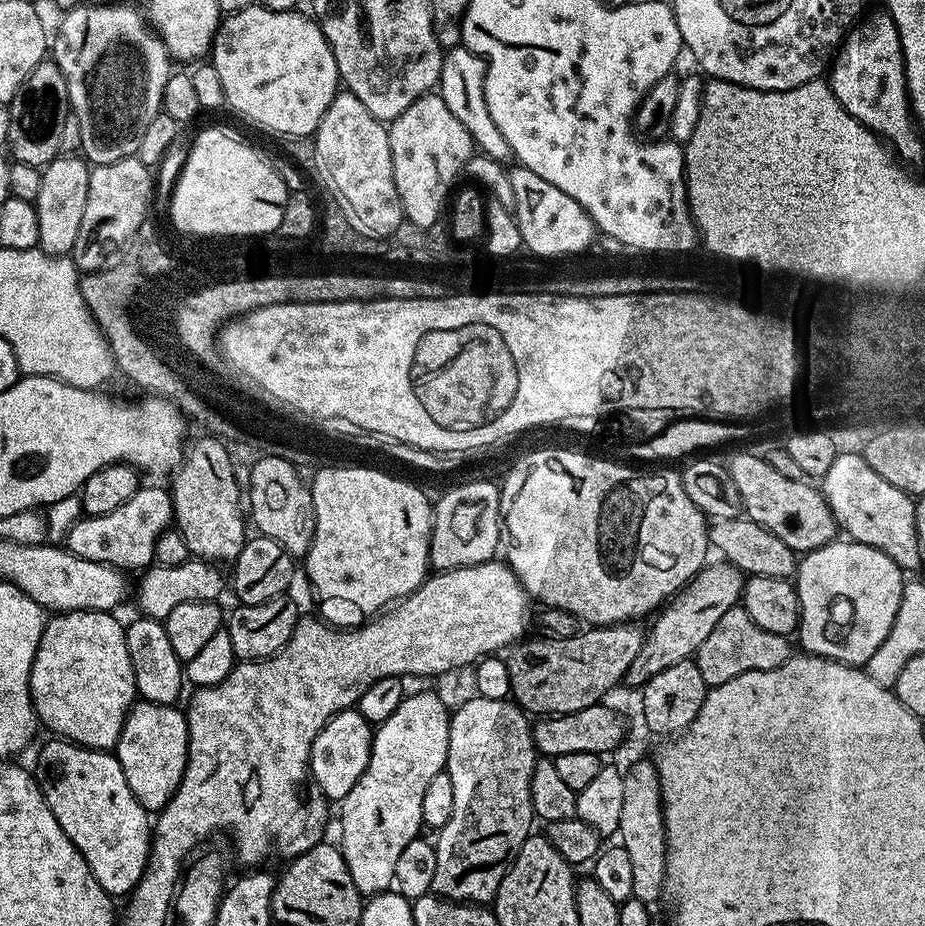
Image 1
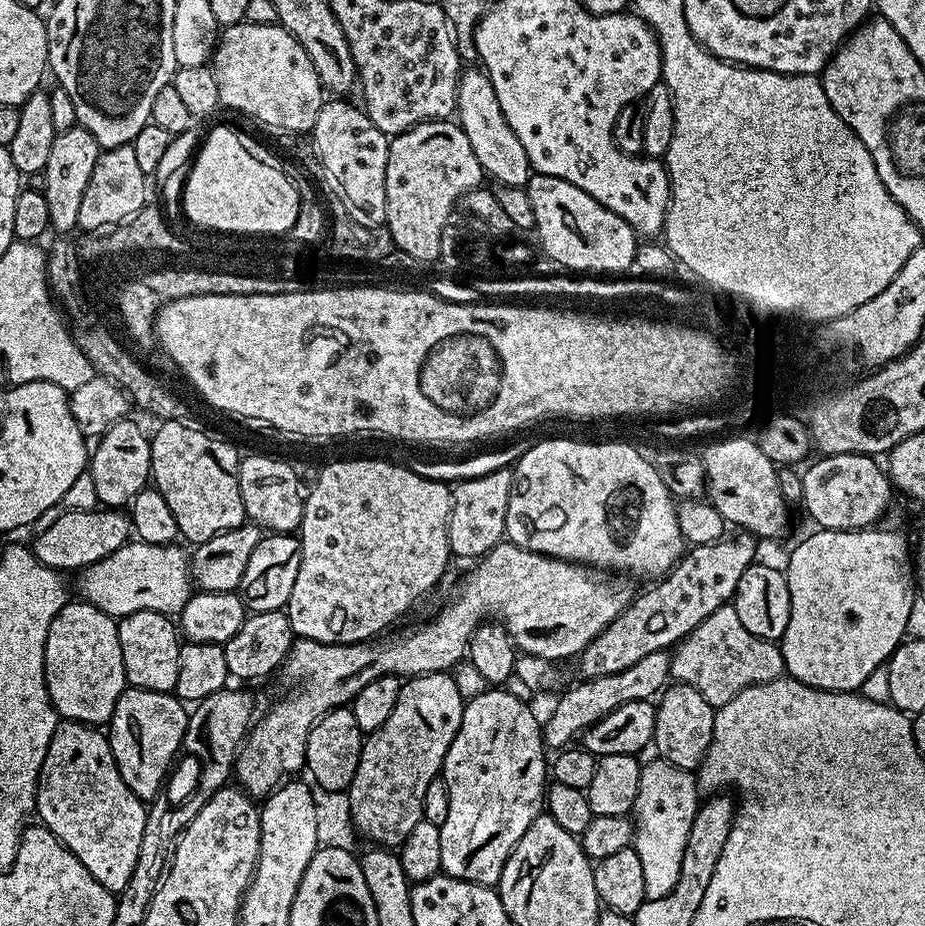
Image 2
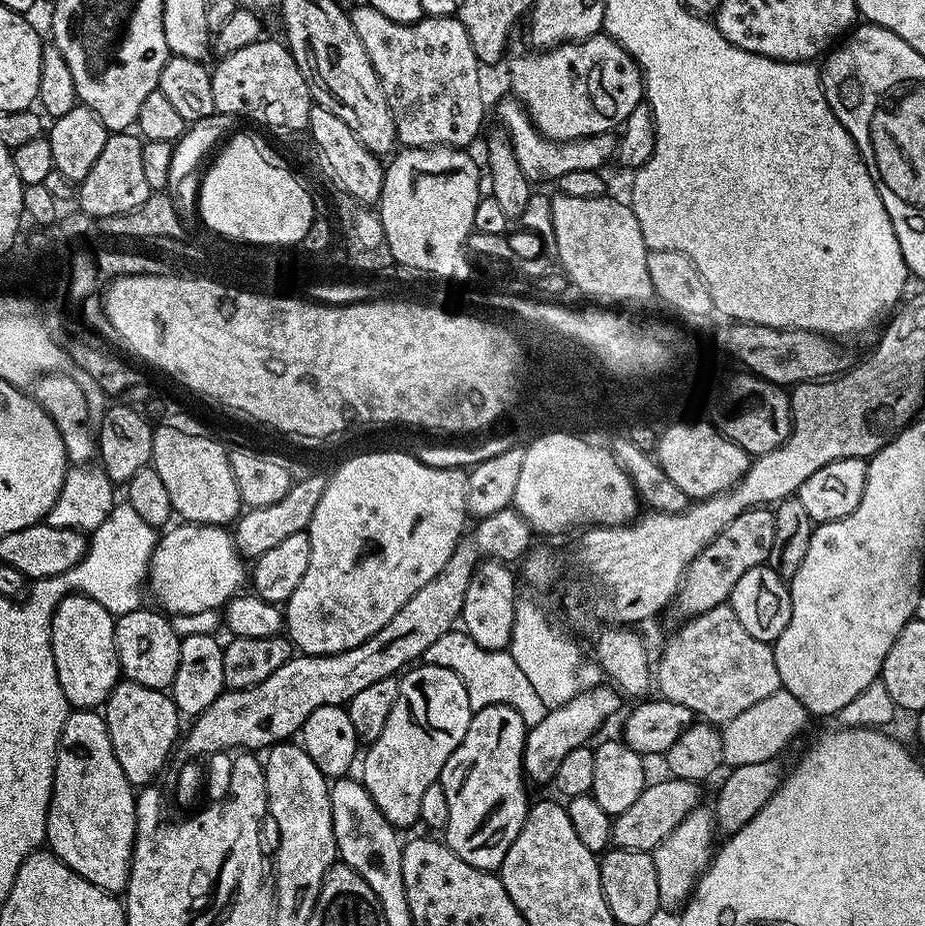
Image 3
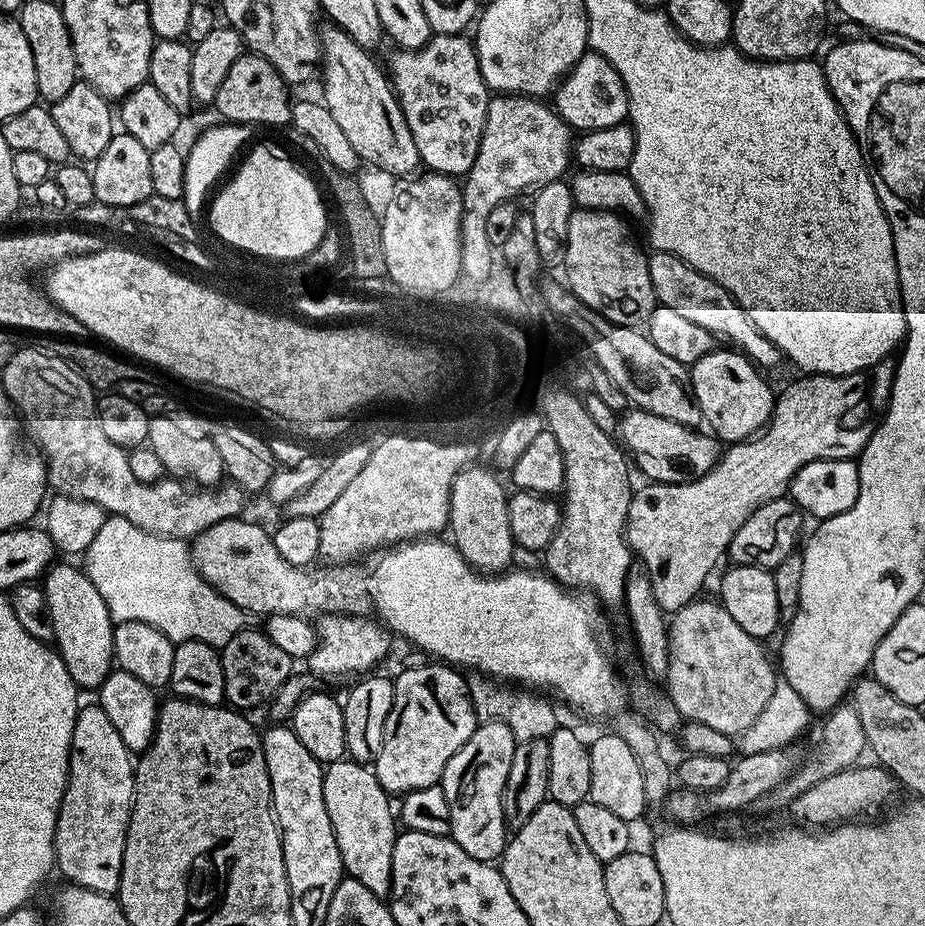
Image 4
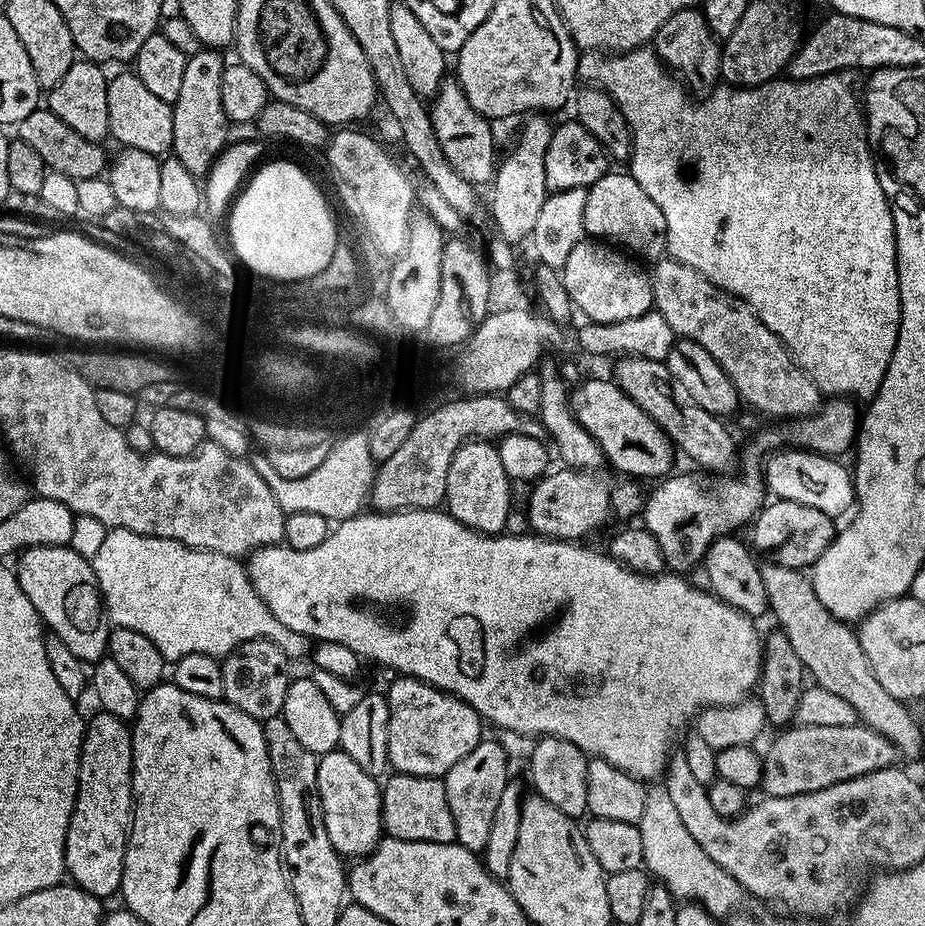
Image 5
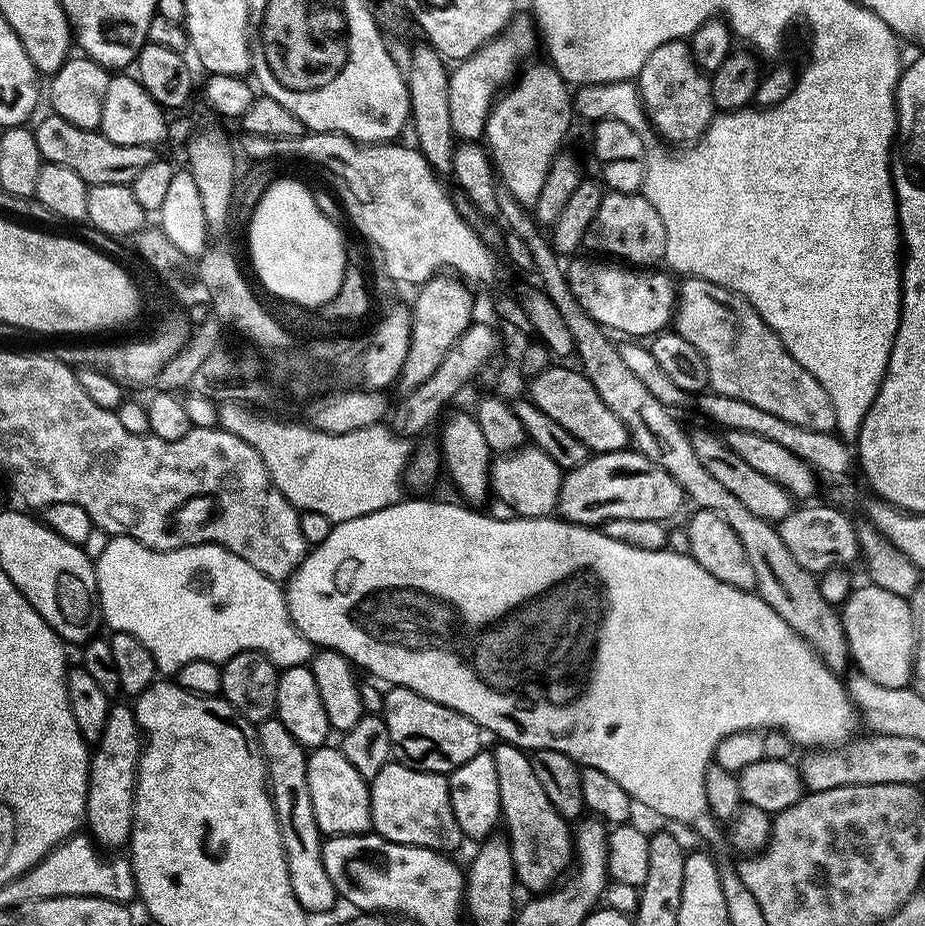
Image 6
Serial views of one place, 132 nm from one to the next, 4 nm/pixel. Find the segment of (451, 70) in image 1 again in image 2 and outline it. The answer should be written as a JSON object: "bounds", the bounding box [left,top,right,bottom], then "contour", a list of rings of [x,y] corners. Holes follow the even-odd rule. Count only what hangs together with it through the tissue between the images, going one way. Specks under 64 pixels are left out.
{"bounds":[455,66,534,188],"contour":[[[468,66],[461,71],[455,115],[466,138],[470,138],[470,146],[474,149],[474,158],[478,158],[481,173],[496,184],[524,188],[534,169],[526,158],[522,142],[518,142],[518,134],[510,130],[510,122],[506,122],[506,114],[502,114],[502,106],[498,106],[498,94],[494,94],[494,86],[483,67]]]}

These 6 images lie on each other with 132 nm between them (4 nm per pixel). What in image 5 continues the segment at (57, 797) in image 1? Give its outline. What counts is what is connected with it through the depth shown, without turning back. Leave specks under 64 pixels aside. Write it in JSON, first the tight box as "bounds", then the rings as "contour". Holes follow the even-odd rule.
{"bounds":[64,710,134,898],"contour":[[[103,710],[97,711],[97,716],[88,716],[84,726],[84,741],[80,747],[80,769],[78,770],[78,786],[76,787],[76,801],[72,817],[66,830],[66,842],[64,843],[64,866],[71,883],[77,888],[86,890],[91,896],[107,898],[107,896],[116,896],[120,890],[122,882],[122,870],[124,869],[124,855],[128,849],[128,833],[130,831],[130,821],[132,818],[132,809],[134,801],[132,799],[132,730],[125,721],[119,720],[114,714]]]}

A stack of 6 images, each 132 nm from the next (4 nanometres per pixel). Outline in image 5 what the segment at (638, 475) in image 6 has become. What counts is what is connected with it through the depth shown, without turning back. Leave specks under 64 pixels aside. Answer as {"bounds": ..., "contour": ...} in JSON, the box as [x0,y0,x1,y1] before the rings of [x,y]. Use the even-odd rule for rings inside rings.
{"bounds":[526,466,646,541],"contour":[[[567,466],[549,471],[531,485],[526,511],[528,527],[537,536],[549,540],[579,541],[580,536],[600,528],[612,516],[612,508],[620,516],[632,516],[641,511],[646,499],[645,489],[640,489],[635,479],[620,478],[612,488],[612,480],[600,470],[577,470]]]}

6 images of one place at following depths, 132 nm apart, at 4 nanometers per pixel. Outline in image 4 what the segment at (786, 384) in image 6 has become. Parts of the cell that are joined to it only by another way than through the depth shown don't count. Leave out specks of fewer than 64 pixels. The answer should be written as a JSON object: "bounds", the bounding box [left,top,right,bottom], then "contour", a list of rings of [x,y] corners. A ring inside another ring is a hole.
{"bounds":[648,251,782,370],"contour":[[[653,251],[648,256],[648,269],[654,294],[661,305],[682,314],[687,321],[702,326],[717,341],[734,346],[735,351],[744,353],[760,370],[772,368],[782,360],[782,354],[774,346],[774,342],[770,342],[770,338],[766,338],[762,330],[754,326],[745,308],[721,284],[714,282],[697,268],[692,268],[681,256]]]}

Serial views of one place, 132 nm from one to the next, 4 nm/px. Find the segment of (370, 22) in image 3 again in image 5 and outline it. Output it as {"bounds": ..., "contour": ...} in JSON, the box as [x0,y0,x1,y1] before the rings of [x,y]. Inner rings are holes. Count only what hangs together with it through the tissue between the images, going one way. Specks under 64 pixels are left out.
{"bounds":[430,78,496,186],"contour":[[[455,78],[445,79],[436,89],[430,100],[430,111],[434,124],[434,134],[438,134],[438,143],[442,145],[442,154],[446,154],[450,166],[466,178],[466,182],[477,186],[491,185],[492,177],[496,175],[496,144],[492,141],[493,125],[470,106],[460,81]]]}

